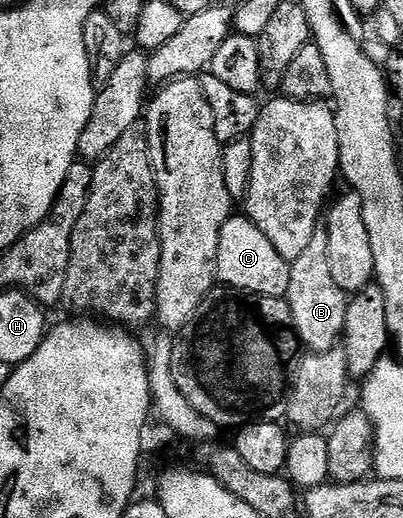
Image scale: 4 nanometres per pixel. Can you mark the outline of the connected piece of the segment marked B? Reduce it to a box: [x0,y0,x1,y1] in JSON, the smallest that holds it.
[285,232,348,351]

